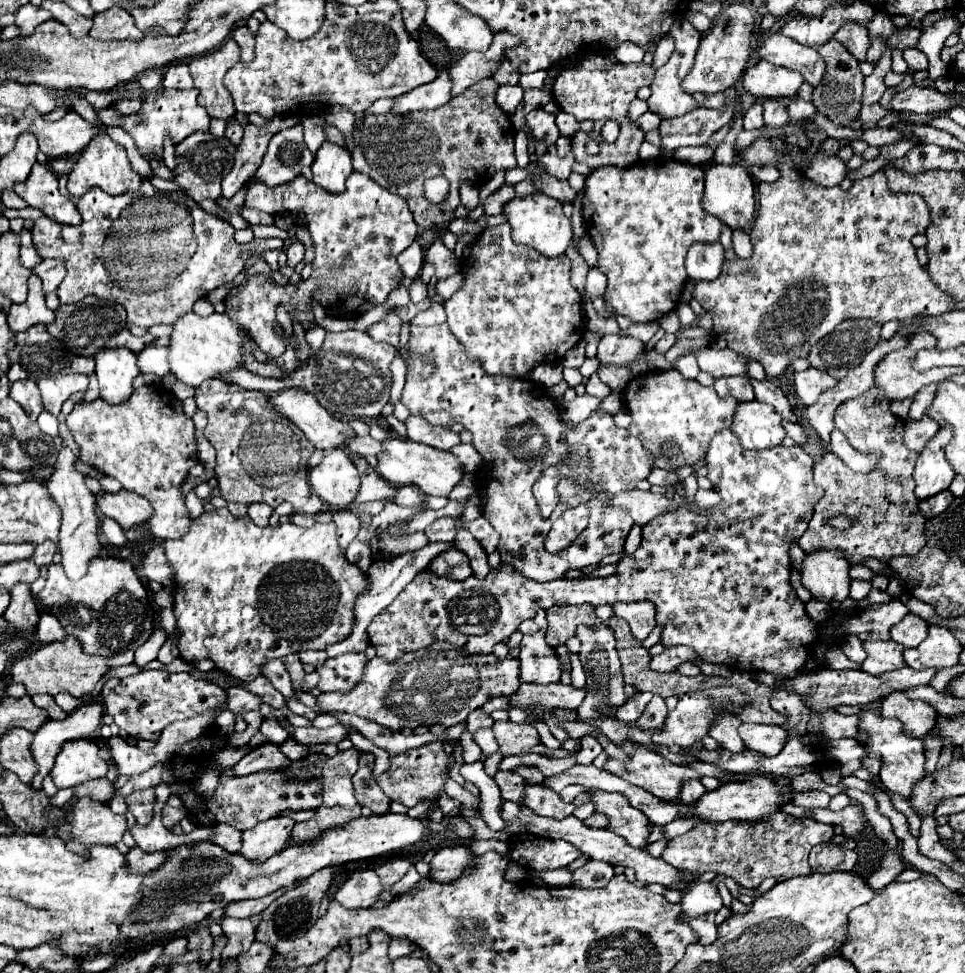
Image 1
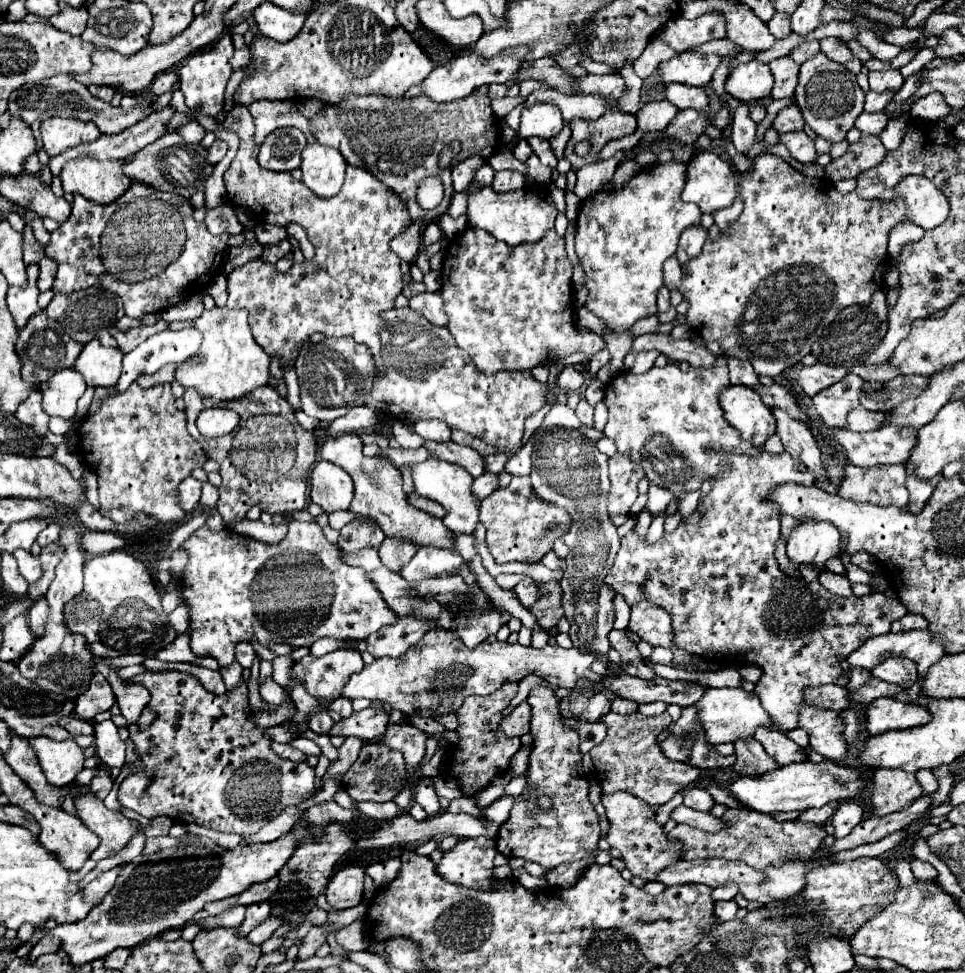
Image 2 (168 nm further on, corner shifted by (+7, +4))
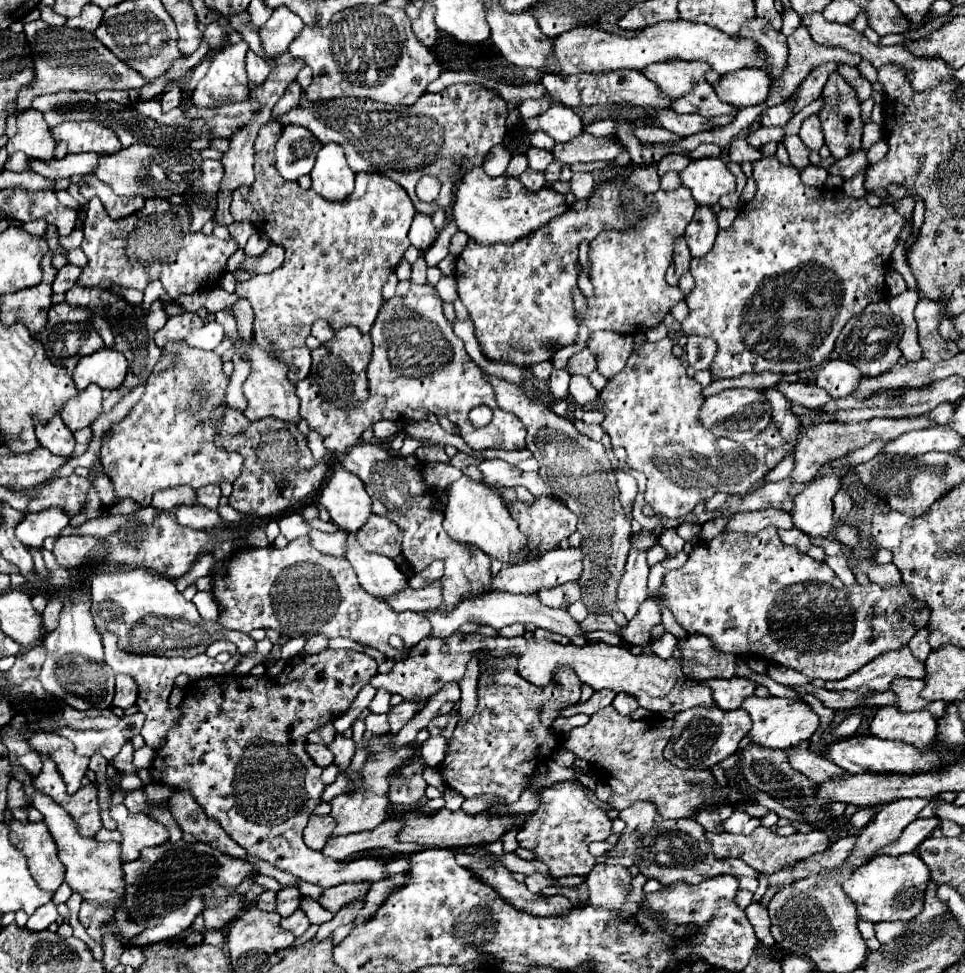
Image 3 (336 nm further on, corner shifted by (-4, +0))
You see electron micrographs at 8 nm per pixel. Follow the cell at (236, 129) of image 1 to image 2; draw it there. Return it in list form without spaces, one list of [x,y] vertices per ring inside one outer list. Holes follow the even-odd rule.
[[[220,138],[214,140],[214,144],[208,150],[208,162],[212,162],[212,164],[220,162],[226,156],[226,152],[228,152],[228,144],[224,140],[220,140]]]

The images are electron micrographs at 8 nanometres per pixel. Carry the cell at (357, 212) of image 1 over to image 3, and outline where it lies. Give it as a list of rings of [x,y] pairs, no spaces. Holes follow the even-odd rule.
[[[267,122],[255,140],[255,184],[251,188],[239,188],[233,194],[231,214],[235,222],[251,222],[259,232],[263,232],[273,244],[285,248],[283,266],[271,274],[253,276],[247,282],[237,284],[237,294],[249,300],[255,312],[253,338],[261,348],[273,348],[275,356],[289,366],[289,380],[297,384],[311,370],[311,350],[305,346],[305,338],[311,332],[311,326],[317,318],[325,318],[335,324],[335,330],[343,326],[357,326],[361,332],[369,332],[379,308],[383,306],[381,288],[387,282],[389,274],[397,268],[403,258],[403,252],[409,248],[407,232],[415,208],[393,180],[379,176],[377,172],[359,172],[355,178],[355,190],[347,200],[329,202],[315,194],[311,188],[303,190],[297,182],[287,182],[279,176],[275,168],[275,144],[281,136],[283,126]]]

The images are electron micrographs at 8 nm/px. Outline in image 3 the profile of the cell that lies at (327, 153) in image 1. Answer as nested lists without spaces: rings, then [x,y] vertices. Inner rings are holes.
[[[327,144],[319,150],[317,162],[311,170],[311,188],[327,200],[343,200],[353,192],[355,172],[347,166],[343,148],[339,144]]]

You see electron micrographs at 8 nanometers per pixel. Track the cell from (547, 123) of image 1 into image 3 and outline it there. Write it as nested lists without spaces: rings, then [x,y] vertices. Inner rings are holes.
[[[553,104],[541,116],[525,120],[523,128],[529,130],[529,132],[543,130],[555,142],[569,142],[571,138],[575,138],[575,136],[579,136],[583,132],[583,122],[571,108],[567,108],[563,104]]]

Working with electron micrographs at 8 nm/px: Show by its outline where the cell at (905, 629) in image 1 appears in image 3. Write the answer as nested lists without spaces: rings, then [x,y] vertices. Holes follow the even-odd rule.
[[[923,628],[923,630],[919,630],[919,632],[915,632],[915,636],[909,640],[909,648],[911,648],[911,652],[913,652],[913,656],[915,658],[919,658],[921,662],[925,662],[927,660],[927,656],[929,656],[929,652],[931,652],[931,646],[929,646],[929,642],[927,642],[927,638],[929,638],[929,630],[927,628]]]

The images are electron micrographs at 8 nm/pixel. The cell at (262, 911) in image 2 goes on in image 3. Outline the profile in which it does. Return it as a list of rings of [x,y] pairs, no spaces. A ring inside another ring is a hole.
[[[289,884],[277,894],[277,912],[281,916],[289,916],[299,908],[299,902],[301,902],[299,888],[295,884]]]

